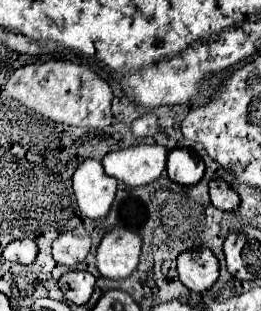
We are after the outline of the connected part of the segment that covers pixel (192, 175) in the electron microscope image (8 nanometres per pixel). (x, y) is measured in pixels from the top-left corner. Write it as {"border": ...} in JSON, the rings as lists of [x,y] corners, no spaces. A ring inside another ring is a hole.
{"border":[[[171,149],[167,157],[169,179],[181,185],[195,185],[201,181],[205,171],[203,159],[199,159],[191,149]]]}

